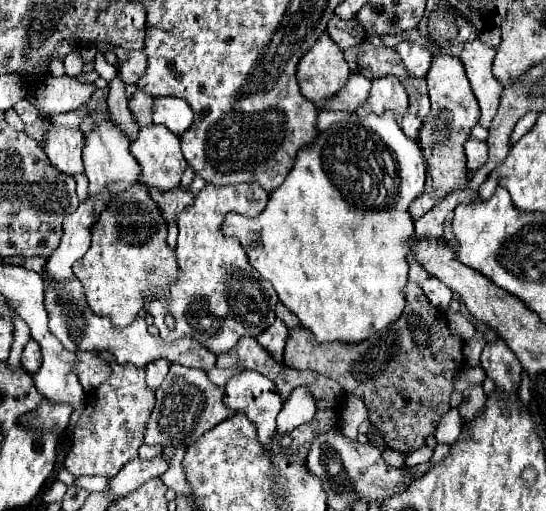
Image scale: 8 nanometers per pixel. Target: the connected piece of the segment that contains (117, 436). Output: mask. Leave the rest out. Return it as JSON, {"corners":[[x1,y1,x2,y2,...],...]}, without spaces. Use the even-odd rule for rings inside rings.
{"corners":[[110,363,110,367,110,377,90,395,88,407,73,428,72,449,64,465,74,477,114,477,130,459,138,457,138,447,142,445,140,433,144,433,144,421,152,413,154,391,144,385,144,369,120,363]]}

